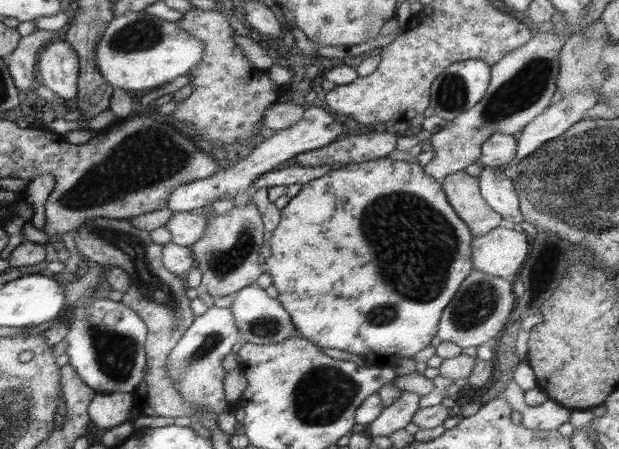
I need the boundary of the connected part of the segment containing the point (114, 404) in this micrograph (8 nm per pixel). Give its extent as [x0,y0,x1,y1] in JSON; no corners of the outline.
[87,392,133,430]

